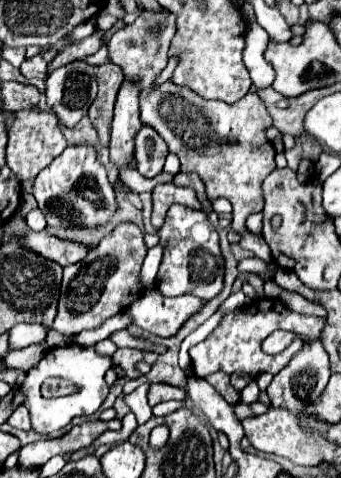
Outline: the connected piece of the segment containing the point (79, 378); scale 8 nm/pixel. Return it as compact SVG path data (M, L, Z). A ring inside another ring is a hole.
M77 343L67 345L67 347L53 347L51 351L47 351L43 355L43 359L39 361L39 365L35 365L27 377L25 383L19 387L19 391L25 395L25 407L31 413L31 425L33 431L49 435L61 427L65 427L67 423L71 423L73 417L81 417L81 415L93 415L101 403L105 401L107 393L109 393L109 385L105 383L105 371L111 367L111 357L103 357L97 355L93 351L93 347L81 347ZM49 377L63 377L71 383L75 383L79 389L73 395L65 395L59 399L45 399L41 395L41 383Z

